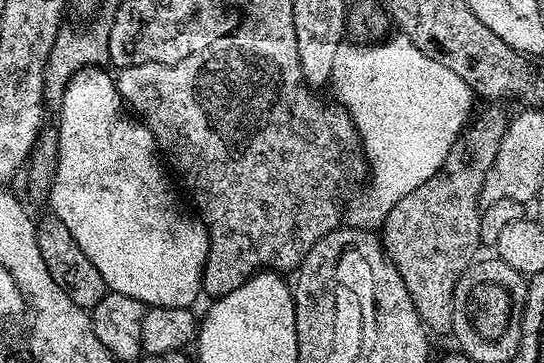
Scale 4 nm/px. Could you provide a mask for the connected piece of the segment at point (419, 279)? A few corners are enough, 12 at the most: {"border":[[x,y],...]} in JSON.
{"border":[[486,105],[380,228],[416,313],[453,328],[508,126]]}

